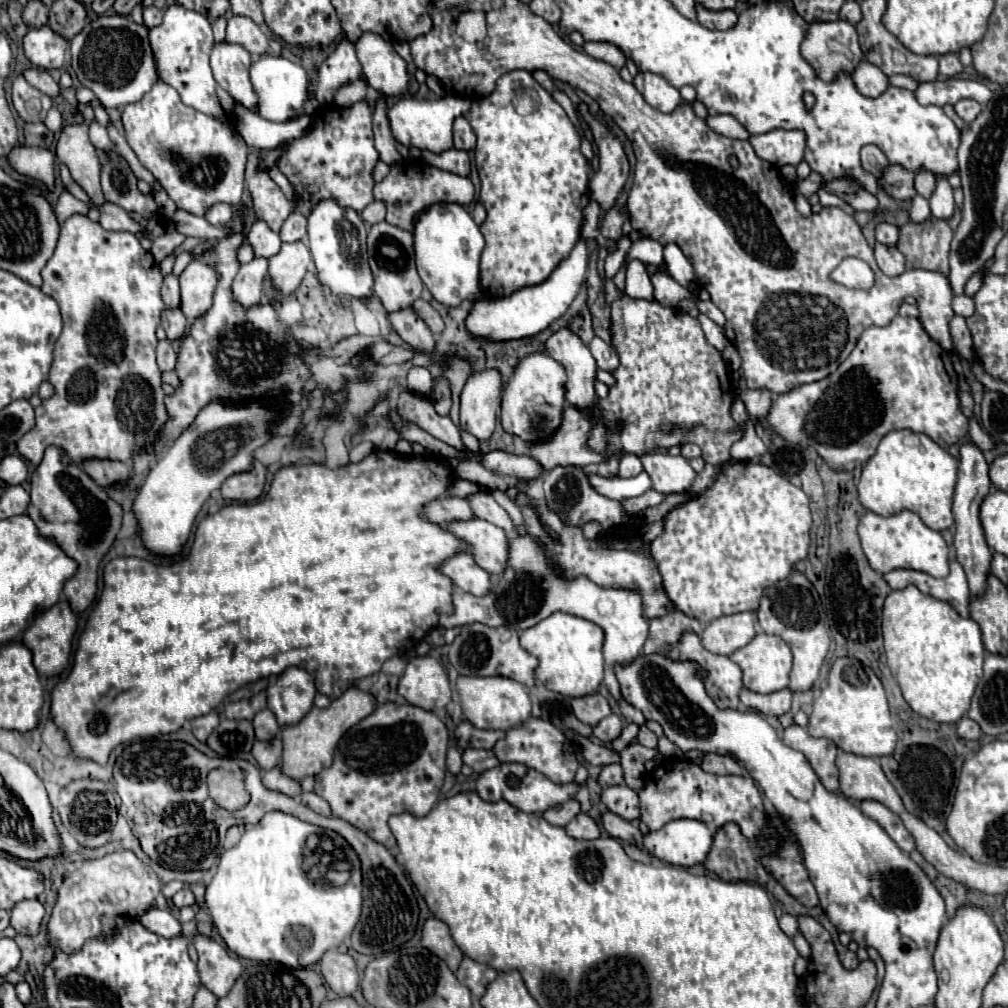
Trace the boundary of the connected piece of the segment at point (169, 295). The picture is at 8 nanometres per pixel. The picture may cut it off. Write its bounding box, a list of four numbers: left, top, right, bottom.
[162,274,180,308]

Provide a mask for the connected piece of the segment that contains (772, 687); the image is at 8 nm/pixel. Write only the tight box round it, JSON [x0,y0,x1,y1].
[730,634,792,694]

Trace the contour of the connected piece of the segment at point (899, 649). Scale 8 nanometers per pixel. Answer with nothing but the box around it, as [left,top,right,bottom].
[882,584,984,722]

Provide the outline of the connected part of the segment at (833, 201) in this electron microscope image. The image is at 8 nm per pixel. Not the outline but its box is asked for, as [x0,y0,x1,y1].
[818,190,854,216]

